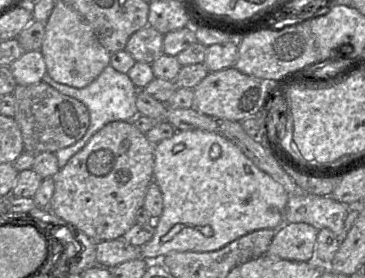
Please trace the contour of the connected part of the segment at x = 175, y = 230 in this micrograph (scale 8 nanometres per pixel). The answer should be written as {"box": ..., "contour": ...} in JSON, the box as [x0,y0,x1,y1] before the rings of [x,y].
{"box":[140,129,289,262],"contour":[[[203,129],[176,130],[171,137],[160,140],[154,146],[153,180],[159,186],[162,192],[163,210],[160,216],[154,222],[155,233],[153,237],[140,247],[142,258],[149,262],[160,261],[167,253],[171,251],[215,251],[254,230],[262,228],[276,229],[280,225],[284,224],[283,214],[289,194],[283,185],[256,166],[254,162],[248,158],[233,141],[217,131],[208,131]]]}

